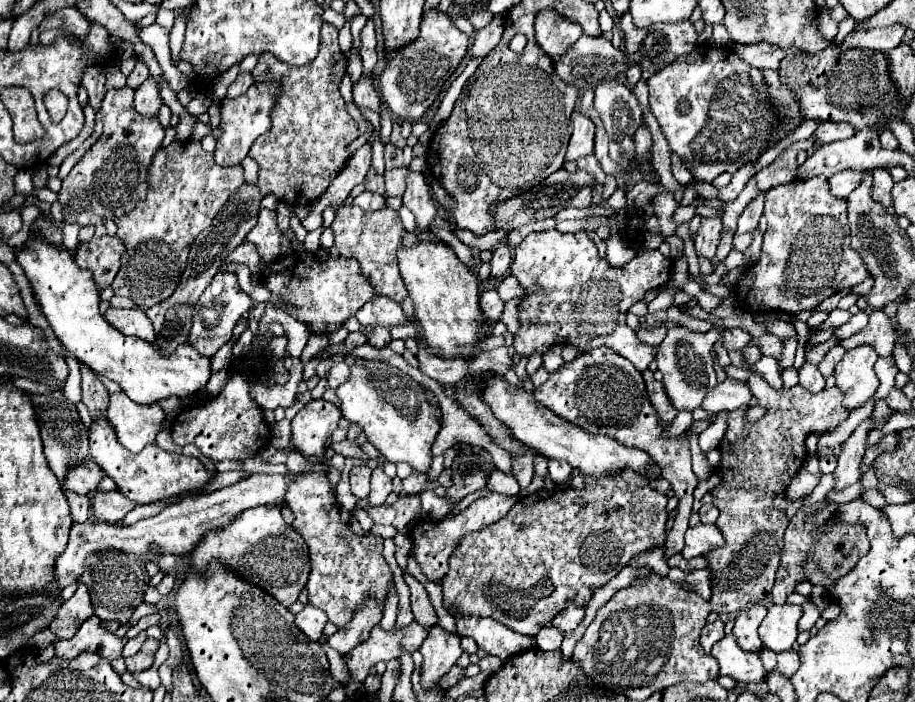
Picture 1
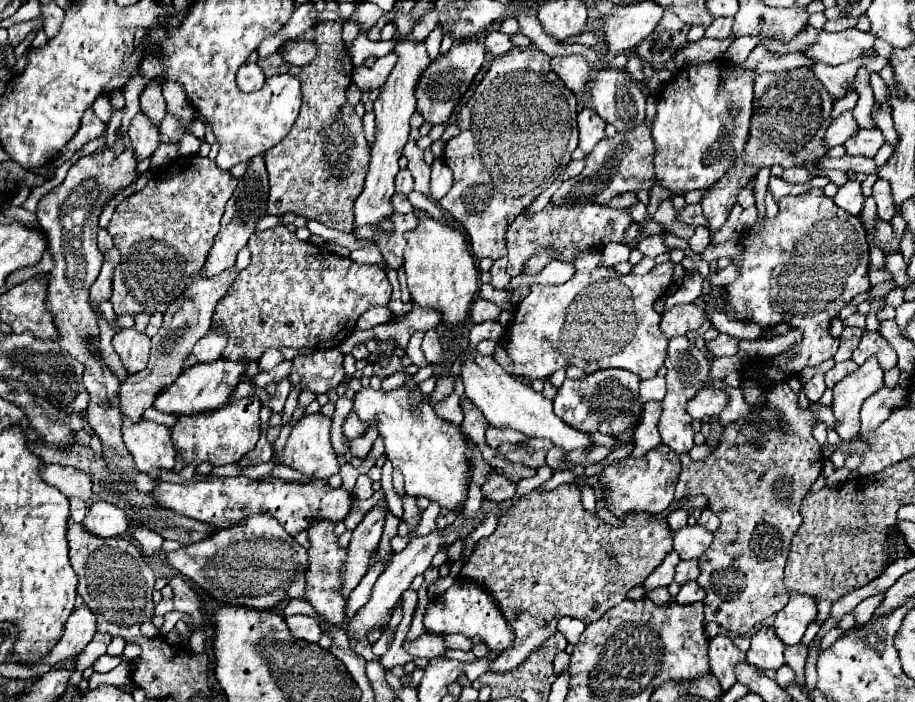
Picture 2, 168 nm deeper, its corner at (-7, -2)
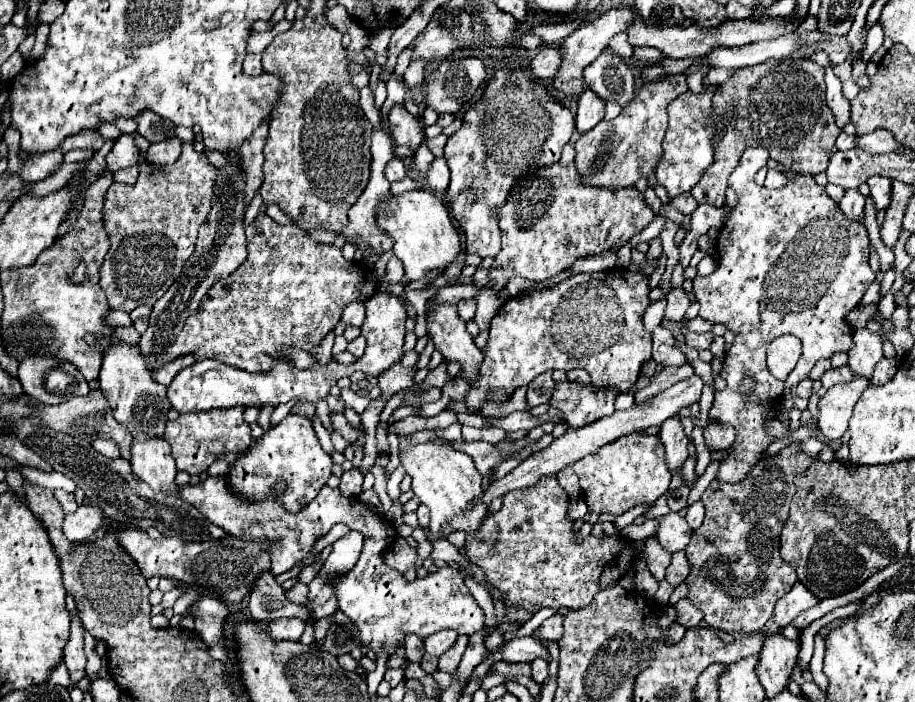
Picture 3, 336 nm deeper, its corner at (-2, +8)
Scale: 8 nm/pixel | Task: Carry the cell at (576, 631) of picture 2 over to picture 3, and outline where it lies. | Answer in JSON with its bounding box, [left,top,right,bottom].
[540,614,564,640]

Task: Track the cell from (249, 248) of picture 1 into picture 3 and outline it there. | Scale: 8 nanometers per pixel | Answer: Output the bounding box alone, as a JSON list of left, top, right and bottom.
[164,214,378,372]

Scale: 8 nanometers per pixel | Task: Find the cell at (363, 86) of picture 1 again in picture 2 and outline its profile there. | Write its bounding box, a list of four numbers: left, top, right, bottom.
[353,52,397,90]

